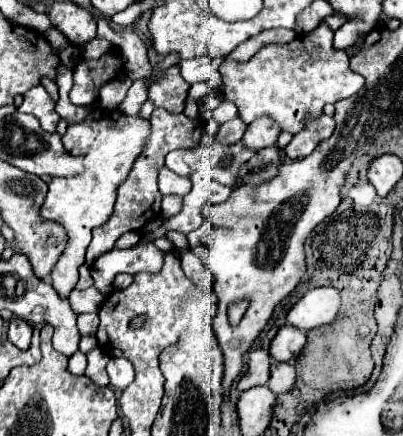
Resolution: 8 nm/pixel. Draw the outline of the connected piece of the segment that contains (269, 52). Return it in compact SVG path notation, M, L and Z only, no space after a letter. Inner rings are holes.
M320 24L314 32L298 36L290 44L270 44L254 54L248 62L224 62L220 74L224 80L224 98L234 102L244 124L268 116L280 124L284 132L296 134L304 118L320 116L326 104L354 96L364 86L364 76L348 68L344 50L332 46L332 30ZM282 48L282 52L278 52Z

